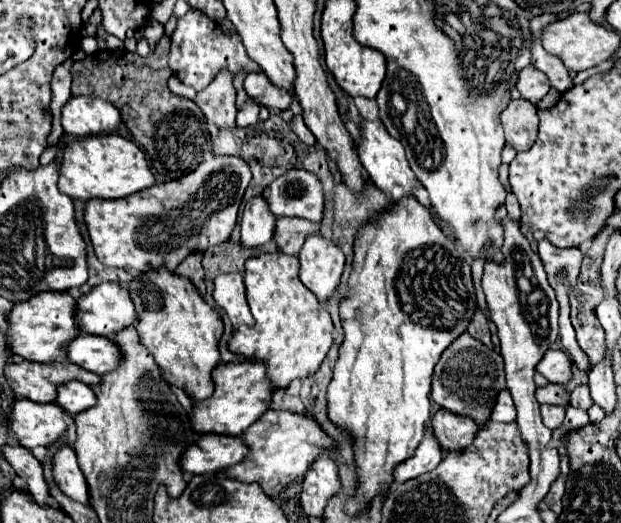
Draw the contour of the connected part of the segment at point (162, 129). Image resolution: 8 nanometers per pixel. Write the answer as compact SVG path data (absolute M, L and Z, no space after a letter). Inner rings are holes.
M162 35L148 57L130 53L126 49L102 49L86 55L72 67L72 95L92 95L110 101L124 113L124 121L134 139L146 149L150 165L170 179L178 179L194 171L204 161L204 151L212 151L212 141L202 109L186 97L168 89L172 71L168 69L170 37Z

